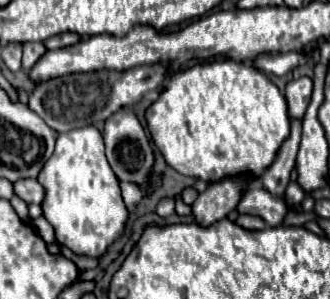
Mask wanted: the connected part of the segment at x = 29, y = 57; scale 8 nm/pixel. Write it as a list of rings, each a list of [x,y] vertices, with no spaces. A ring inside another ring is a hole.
[[[25,42],[23,46],[23,68],[29,70],[29,66],[33,66],[33,62],[37,62],[37,58],[41,58],[41,54],[45,54],[45,46],[41,42]]]

